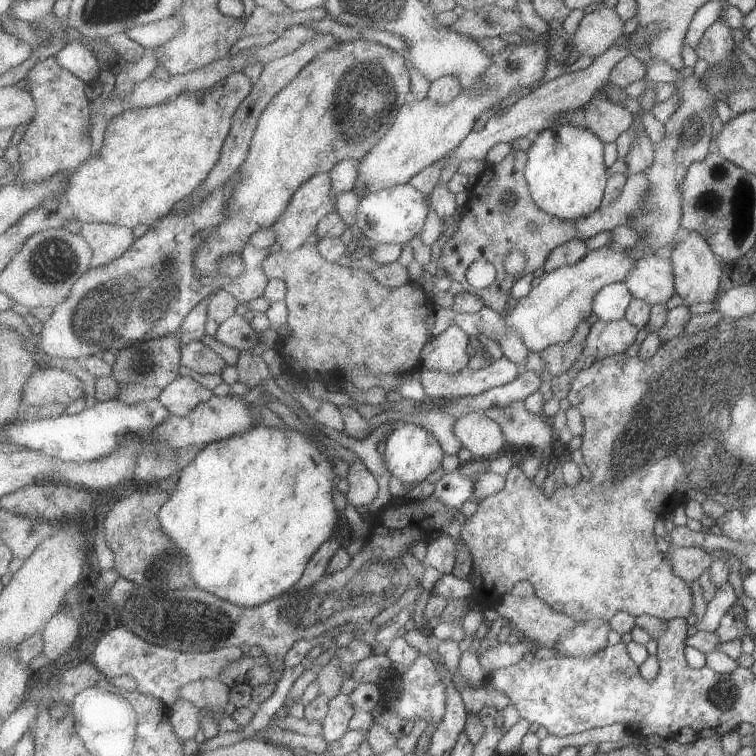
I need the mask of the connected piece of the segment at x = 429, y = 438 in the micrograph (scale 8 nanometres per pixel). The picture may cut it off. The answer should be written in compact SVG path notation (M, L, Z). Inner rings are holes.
M404 424L387 436L384 452L386 466L392 476L397 476L397 479L405 484L417 484L427 480L433 472L439 470L439 466L443 465L445 456L445 450L437 440L437 436L417 424Z

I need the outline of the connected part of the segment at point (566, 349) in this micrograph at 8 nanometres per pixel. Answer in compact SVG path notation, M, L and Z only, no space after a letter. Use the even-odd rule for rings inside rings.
M579 326L577 336L573 336L567 342L553 344L537 353L537 356L543 360L543 370L551 376L569 370L579 352L583 350L587 330L589 326Z

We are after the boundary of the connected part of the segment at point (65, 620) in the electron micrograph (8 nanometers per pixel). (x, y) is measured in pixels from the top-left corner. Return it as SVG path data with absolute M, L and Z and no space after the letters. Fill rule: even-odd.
M63 608L47 622L47 627L42 634L44 636L44 654L51 663L57 662L75 644L75 640L81 634L79 622L79 618L69 616Z

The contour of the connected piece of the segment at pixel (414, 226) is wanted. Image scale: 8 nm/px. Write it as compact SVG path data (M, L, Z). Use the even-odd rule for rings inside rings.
M404 183L391 188L371 192L360 200L358 219L356 224L367 238L377 243L407 244L423 232L423 226L429 216L427 195L412 186Z

